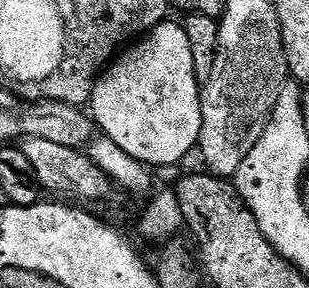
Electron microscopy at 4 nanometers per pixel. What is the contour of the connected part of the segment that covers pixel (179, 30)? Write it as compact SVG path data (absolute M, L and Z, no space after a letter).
M164 20L161 25L153 27L150 34L138 39L134 44L128 45L99 75L89 103L90 117L98 129L99 126L103 129L100 130L102 137L113 141L119 148L127 152L129 156L151 168L155 168L155 166L171 166L174 162L181 161L190 150L194 151L198 147L199 133L201 132L201 104L199 103L201 83L195 78L193 52L189 48L189 36L185 36L185 28L178 21L171 21Z

